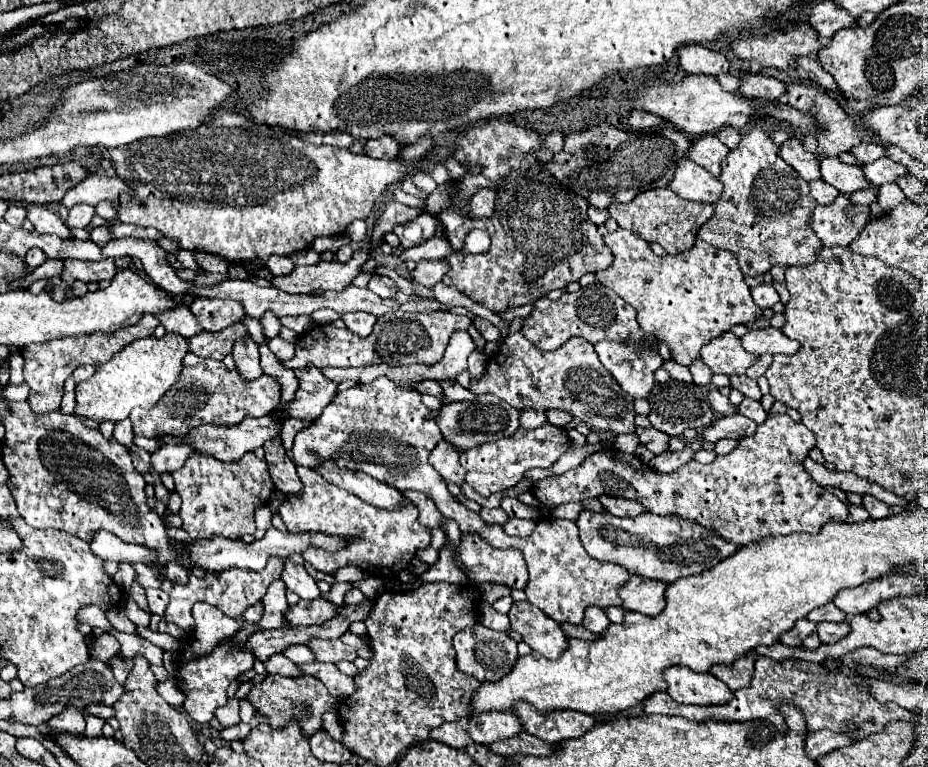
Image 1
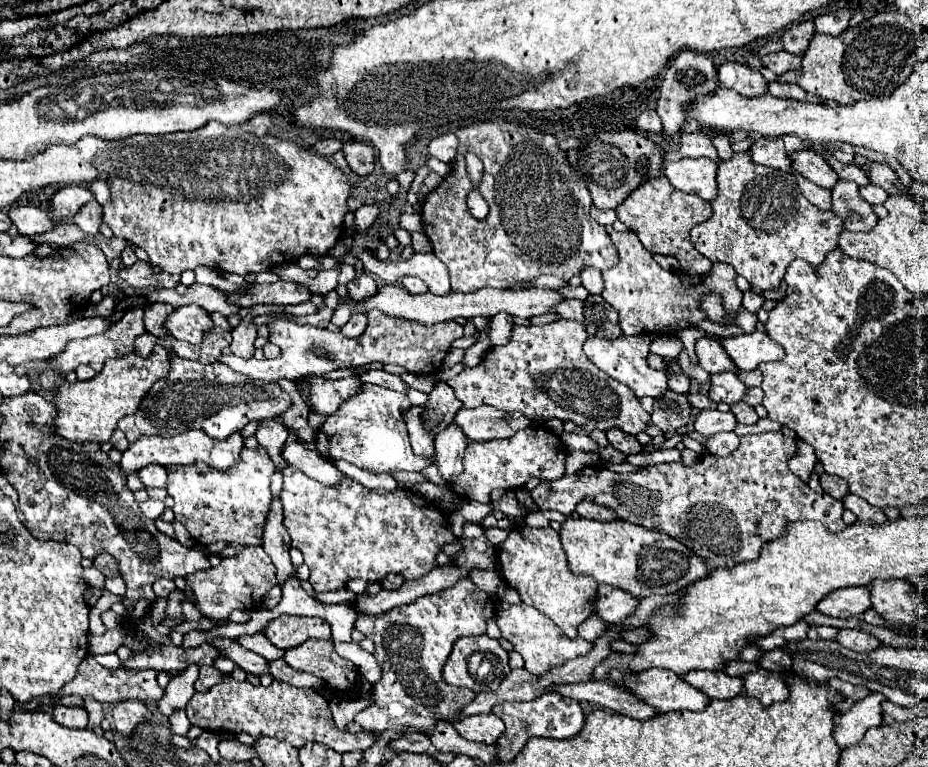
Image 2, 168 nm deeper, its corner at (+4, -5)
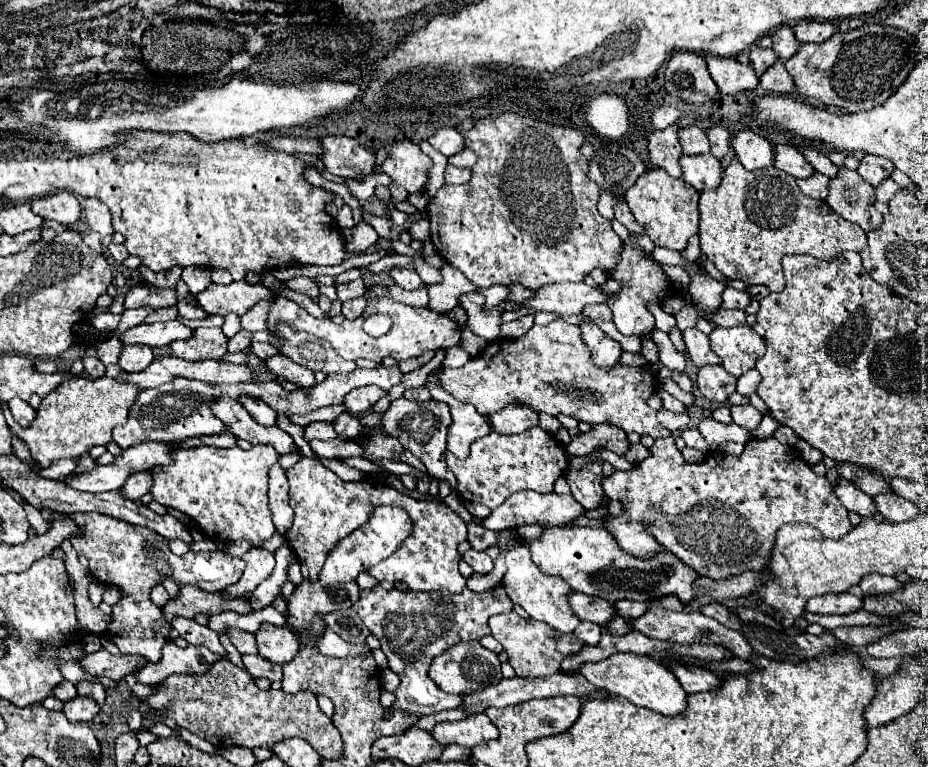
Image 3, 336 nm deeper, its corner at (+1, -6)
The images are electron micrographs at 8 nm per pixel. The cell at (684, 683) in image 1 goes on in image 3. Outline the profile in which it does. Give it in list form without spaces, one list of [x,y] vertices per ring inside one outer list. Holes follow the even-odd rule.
[[[629,652],[611,654],[609,658],[601,662],[583,664],[579,672],[597,688],[607,690],[609,694],[617,694],[635,706],[643,706],[665,716],[677,716],[677,712],[685,712],[689,694],[685,694],[683,686],[677,682],[671,670],[653,662],[649,656],[639,656],[639,654],[629,654]]]

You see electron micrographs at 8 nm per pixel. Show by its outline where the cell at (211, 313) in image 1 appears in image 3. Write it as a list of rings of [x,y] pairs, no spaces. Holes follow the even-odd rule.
[[[179,320],[169,322],[155,322],[155,324],[139,324],[127,330],[121,340],[123,344],[147,344],[151,348],[167,346],[175,340],[185,340],[193,336],[193,328],[185,326]]]

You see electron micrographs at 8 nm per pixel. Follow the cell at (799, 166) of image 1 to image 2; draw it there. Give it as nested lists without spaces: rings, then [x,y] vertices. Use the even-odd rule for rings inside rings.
[[[758,137],[750,145],[750,157],[758,165],[766,165],[772,169],[780,171],[794,171],[790,165],[790,157],[784,149],[782,139],[768,139],[768,137]]]

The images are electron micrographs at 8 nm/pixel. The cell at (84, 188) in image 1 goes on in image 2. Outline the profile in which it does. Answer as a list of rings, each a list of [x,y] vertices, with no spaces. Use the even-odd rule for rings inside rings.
[[[68,185],[52,197],[52,215],[56,219],[72,219],[82,205],[92,201],[92,193],[78,185]]]

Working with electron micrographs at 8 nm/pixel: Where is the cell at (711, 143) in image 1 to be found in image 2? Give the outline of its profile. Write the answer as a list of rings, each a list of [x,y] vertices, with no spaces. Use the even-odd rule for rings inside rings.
[[[682,133],[680,137],[680,153],[682,157],[708,157],[708,159],[714,159],[718,161],[718,155],[716,155],[716,149],[710,141],[708,135],[704,133]]]

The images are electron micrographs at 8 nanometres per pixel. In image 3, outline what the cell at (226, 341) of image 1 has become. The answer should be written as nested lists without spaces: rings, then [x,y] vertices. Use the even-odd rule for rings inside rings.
[[[195,328],[193,338],[177,340],[171,344],[171,352],[185,360],[223,358],[227,352],[227,336],[221,328]]]

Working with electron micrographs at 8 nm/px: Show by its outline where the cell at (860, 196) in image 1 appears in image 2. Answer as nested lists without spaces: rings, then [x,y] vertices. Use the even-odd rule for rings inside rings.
[[[866,185],[860,189],[860,195],[864,201],[868,201],[870,205],[876,205],[876,203],[884,203],[888,193],[882,189],[882,187],[874,187],[874,185]]]

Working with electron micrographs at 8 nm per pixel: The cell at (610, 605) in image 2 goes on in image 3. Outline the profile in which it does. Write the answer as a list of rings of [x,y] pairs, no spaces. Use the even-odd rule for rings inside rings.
[[[569,594],[569,604],[573,608],[573,612],[579,616],[579,620],[587,620],[593,624],[607,624],[611,618],[615,618],[615,606],[613,602],[605,600],[605,598],[593,598],[587,594]]]

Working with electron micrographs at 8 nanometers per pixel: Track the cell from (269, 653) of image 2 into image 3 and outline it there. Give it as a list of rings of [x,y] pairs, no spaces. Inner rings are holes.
[[[229,628],[229,630],[227,630],[227,636],[229,636],[229,640],[233,642],[233,646],[235,646],[241,654],[257,654],[255,634],[243,632],[243,630],[235,630],[235,628]]]

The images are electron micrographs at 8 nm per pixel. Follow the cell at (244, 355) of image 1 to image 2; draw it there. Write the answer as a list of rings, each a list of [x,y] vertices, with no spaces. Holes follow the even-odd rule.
[[[248,313],[246,317],[242,317],[240,325],[234,327],[230,333],[232,333],[232,343],[230,343],[230,349],[234,355],[238,357],[244,357],[244,359],[250,359],[254,355],[254,339],[256,339],[256,325],[252,323],[254,315]]]

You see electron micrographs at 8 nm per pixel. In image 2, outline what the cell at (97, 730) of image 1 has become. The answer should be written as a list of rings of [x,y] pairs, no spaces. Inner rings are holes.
[[[84,697],[84,707],[86,707],[88,715],[90,715],[90,723],[88,723],[88,727],[92,729],[92,727],[100,725],[100,721],[104,719],[104,713],[102,713],[102,705],[100,705],[100,703],[98,703],[94,697]]]

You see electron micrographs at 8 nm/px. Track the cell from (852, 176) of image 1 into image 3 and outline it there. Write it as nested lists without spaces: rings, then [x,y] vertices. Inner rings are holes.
[[[777,144],[775,146],[775,166],[793,178],[809,178],[815,174],[813,166],[805,162],[805,156],[799,152],[799,148],[789,144]]]

